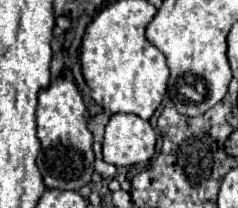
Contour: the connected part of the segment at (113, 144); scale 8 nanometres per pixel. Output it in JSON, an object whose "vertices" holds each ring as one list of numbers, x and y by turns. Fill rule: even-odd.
{"vertices":[[111,115,105,127,103,159,115,167,147,163,155,153,157,135,149,121,137,115]]}

